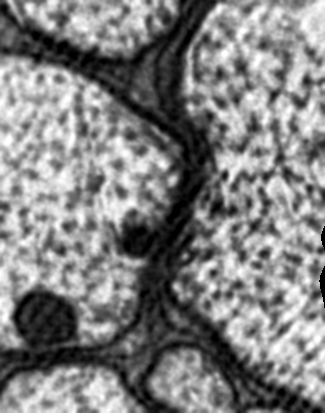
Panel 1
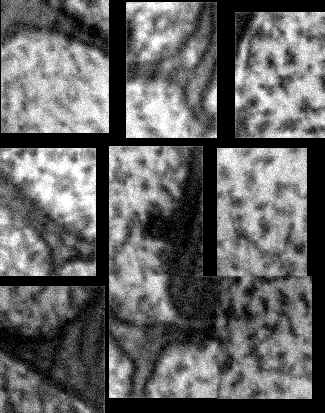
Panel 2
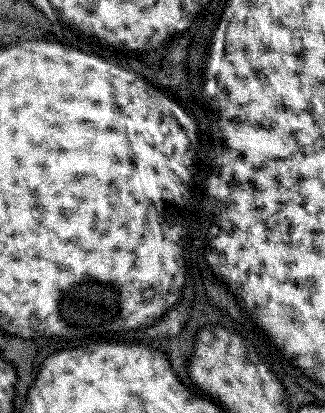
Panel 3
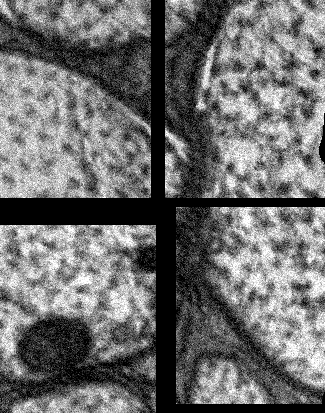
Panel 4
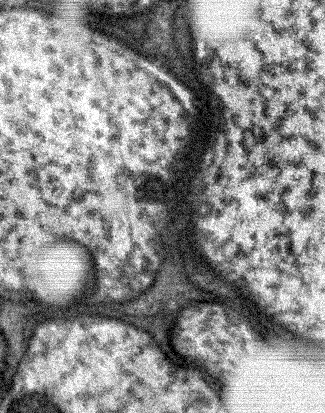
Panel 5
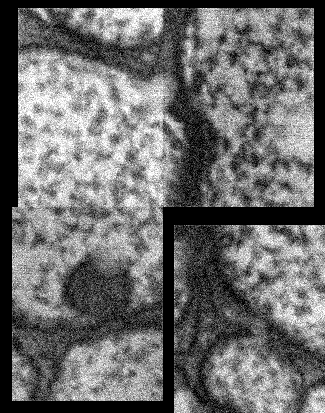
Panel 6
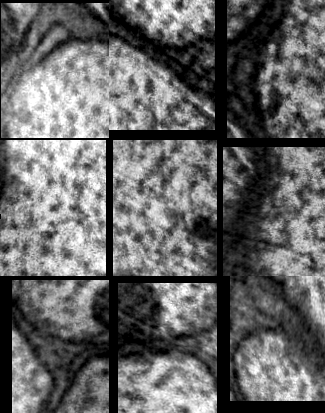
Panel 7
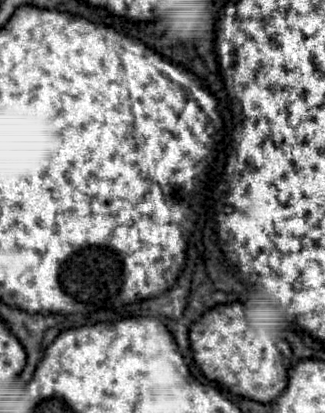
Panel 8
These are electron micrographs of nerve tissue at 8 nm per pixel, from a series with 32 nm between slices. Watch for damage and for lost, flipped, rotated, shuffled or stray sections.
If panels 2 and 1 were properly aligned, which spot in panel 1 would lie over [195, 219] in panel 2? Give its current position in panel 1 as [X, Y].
[183, 227]

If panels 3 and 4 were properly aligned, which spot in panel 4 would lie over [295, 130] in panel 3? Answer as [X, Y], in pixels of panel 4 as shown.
[272, 136]

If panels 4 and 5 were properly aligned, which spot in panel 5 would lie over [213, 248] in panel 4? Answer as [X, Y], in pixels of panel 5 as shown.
[201, 214]

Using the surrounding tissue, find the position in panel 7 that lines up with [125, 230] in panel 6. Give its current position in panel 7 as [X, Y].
[153, 255]

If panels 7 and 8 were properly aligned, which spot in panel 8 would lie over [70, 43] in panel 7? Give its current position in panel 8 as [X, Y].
[30, 12]

